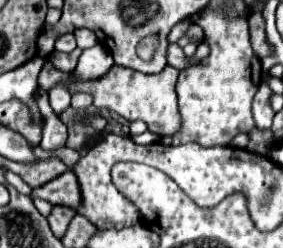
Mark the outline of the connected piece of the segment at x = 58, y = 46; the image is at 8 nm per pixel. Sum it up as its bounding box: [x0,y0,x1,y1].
[55,33,77,53]

